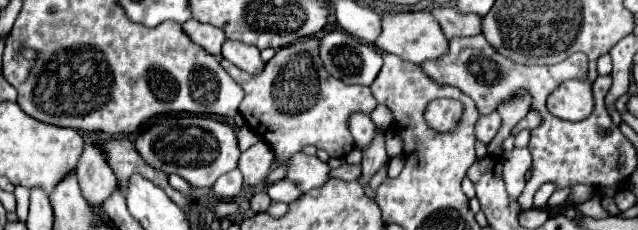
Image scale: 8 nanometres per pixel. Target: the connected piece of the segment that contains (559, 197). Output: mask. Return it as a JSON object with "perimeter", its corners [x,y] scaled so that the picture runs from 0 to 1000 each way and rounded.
{"perimeter":[[[897,809],[884,822],[871,826],[859,870],[857,891],[862,896],[861,904],[871,904],[878,896],[879,887],[886,883],[889,870],[893,835],[895,835]]]}

